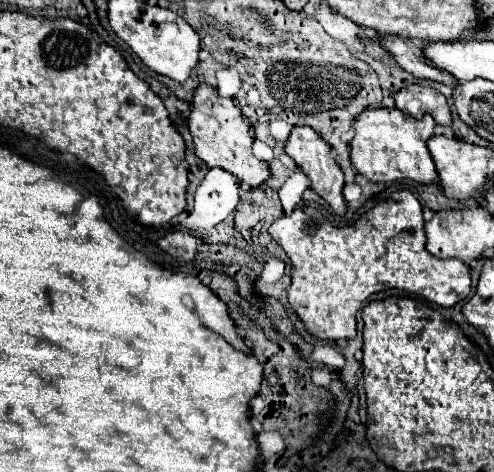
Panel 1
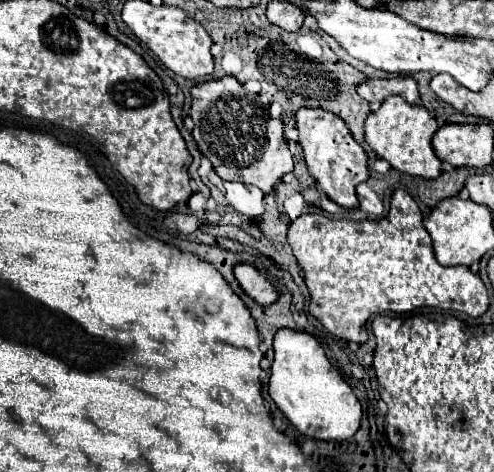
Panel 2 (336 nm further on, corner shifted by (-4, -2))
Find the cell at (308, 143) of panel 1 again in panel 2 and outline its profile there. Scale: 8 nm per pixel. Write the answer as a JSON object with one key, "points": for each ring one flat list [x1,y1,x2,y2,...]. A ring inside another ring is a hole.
{"points":[[299,108,295,114,297,130,299,130,299,144,303,146,305,162,309,168,309,174,315,178,317,186,339,206,343,208,357,208,357,194,355,186,359,182,365,182,369,176,367,168,367,154,365,150,353,140,351,132,347,130,345,122,325,110,309,110]]}

